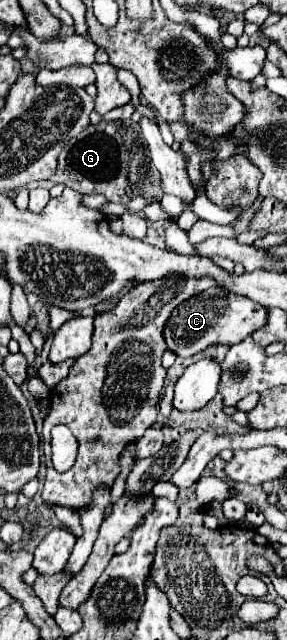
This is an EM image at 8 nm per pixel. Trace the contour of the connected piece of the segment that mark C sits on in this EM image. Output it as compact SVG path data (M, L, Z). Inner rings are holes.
M213 287L209 291L203 291L173 311L169 321L165 323L165 341L167 347L179 355L179 357L191 357L215 343L221 345L235 345L249 337L253 331L265 327L267 323L267 309L259 303L253 303L251 299L245 299L243 295L225 291L223 287Z

